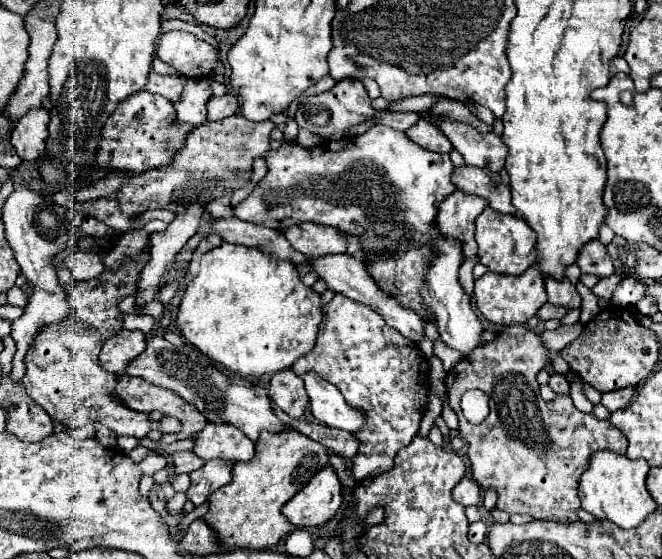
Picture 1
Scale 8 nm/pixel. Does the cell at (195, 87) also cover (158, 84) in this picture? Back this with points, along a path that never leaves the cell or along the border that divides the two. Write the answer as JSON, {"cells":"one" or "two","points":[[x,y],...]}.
{"cells":"two","points":[[173,103],[176,103],[181,98],[182,92],[185,90],[187,79]]}

